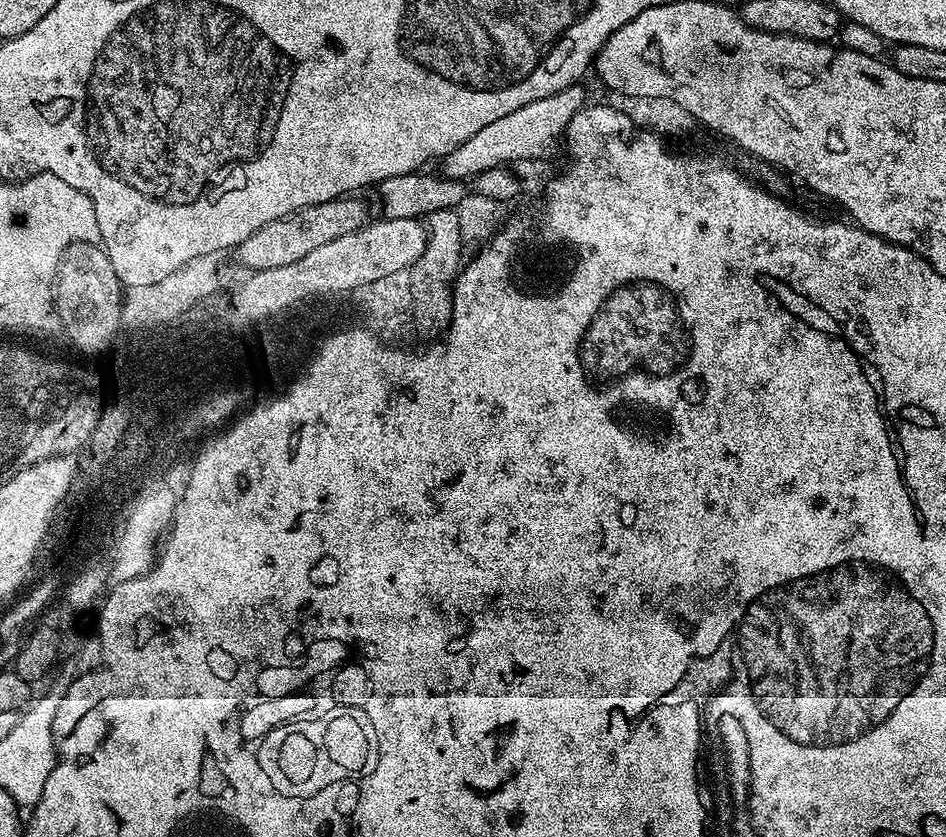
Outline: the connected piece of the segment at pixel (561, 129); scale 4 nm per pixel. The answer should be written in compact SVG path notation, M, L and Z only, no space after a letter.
M580 82L574 83L566 90L559 91L557 95L527 103L521 109L482 126L477 134L443 157L443 175L447 179L468 180L486 170L507 167L511 165L510 162L550 159L557 152L559 142L561 145L574 114L585 107L587 98L584 86Z

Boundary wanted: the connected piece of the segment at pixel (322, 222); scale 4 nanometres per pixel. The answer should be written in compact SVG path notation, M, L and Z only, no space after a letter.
M356 194L340 196L330 202L318 202L314 206L299 208L288 216L278 218L274 222L266 222L262 230L250 234L246 242L234 249L242 263L252 272L270 270L274 266L290 266L290 262L298 262L298 258L306 258L326 242L334 242L334 238L342 238L342 234L354 234L354 230L362 230L364 224L369 223L368 204Z

